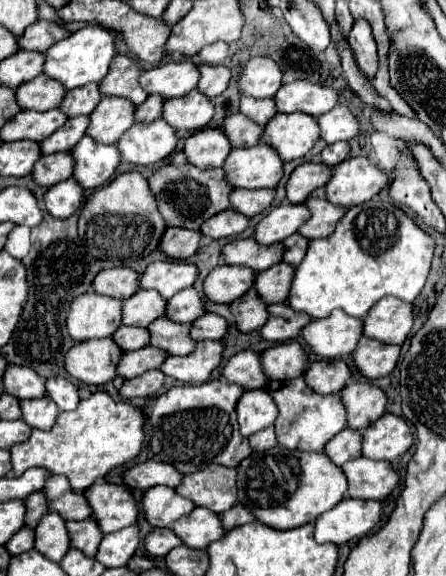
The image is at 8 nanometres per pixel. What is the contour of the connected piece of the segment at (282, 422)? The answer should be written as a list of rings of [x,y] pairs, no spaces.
[[[296,377],[288,381],[272,381],[268,383],[266,389],[274,397],[280,411],[274,427],[276,427],[276,439],[284,447],[298,451],[324,451],[326,443],[336,433],[348,427],[346,409],[340,395],[320,395],[306,385],[304,377]]]

